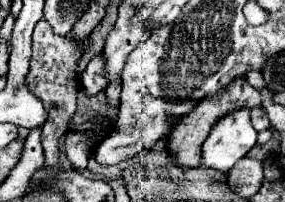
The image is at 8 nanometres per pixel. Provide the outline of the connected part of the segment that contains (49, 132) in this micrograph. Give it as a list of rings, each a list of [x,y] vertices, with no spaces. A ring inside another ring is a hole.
[[[44,19],[36,23],[32,33],[32,57],[30,57],[30,71],[26,75],[26,85],[44,103],[48,113],[48,119],[42,127],[42,147],[46,157],[44,167],[52,167],[58,163],[60,137],[68,131],[68,121],[76,111],[76,93],[80,89],[78,59],[80,53],[72,47],[70,39],[54,35],[50,31],[50,25]]]

